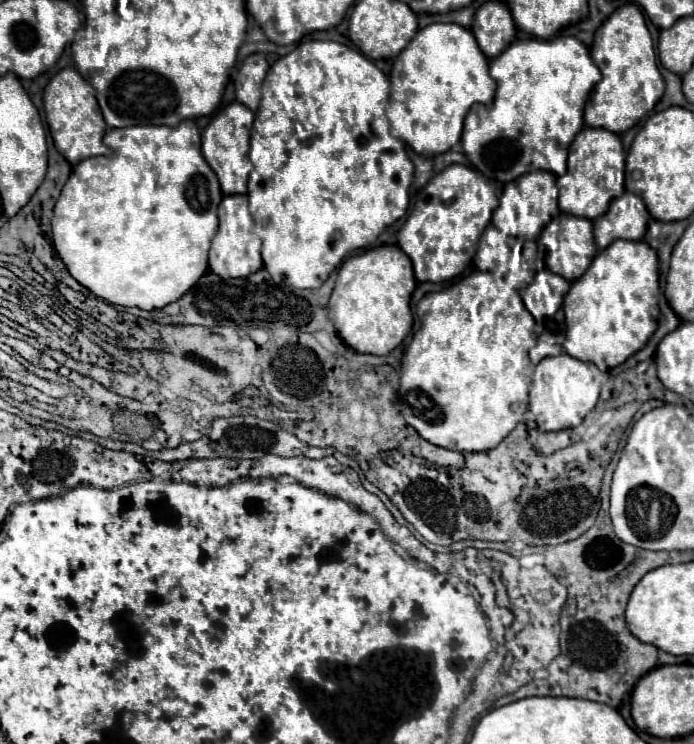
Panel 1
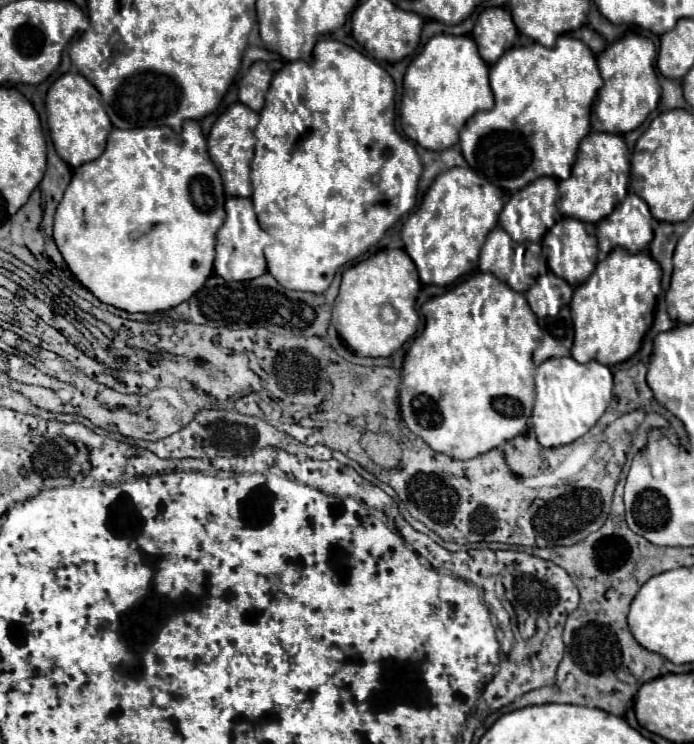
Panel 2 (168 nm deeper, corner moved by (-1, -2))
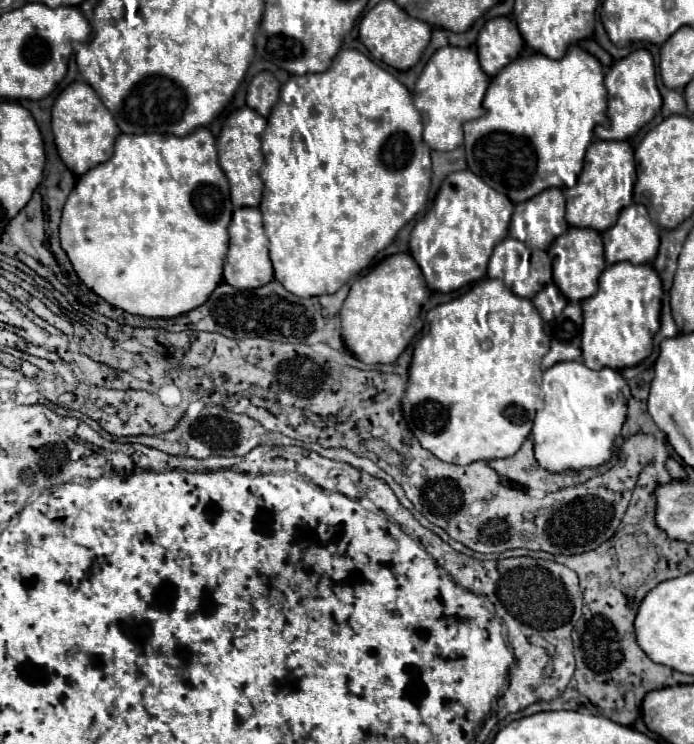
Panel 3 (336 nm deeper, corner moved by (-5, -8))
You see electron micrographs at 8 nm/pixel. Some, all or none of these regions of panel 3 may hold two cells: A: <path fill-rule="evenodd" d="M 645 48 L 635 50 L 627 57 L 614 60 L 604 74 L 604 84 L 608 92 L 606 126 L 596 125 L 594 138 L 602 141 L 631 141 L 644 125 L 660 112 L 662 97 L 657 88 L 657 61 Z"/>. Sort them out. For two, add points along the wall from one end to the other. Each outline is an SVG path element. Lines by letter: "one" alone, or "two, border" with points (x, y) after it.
A: one

